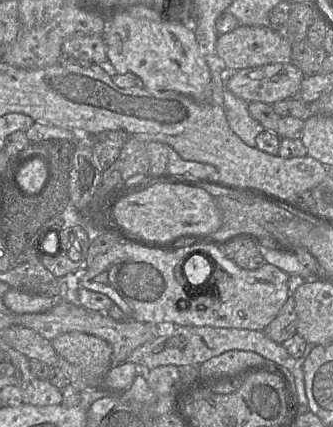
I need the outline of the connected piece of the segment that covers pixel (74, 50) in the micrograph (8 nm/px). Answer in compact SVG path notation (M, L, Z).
M72 36L64 40L62 53L73 57L82 67L107 67L106 45L101 36Z

